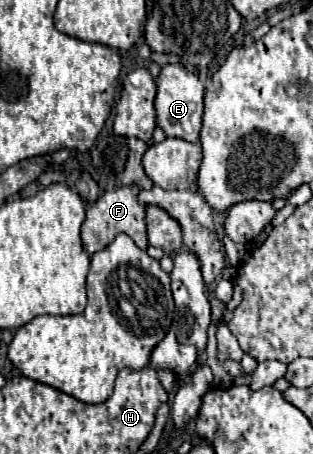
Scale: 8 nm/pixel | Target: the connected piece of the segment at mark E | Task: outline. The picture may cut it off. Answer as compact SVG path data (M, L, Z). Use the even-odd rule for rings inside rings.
M180 63L164 65L162 73L156 81L158 81L158 93L156 93L154 103L156 103L158 127L162 127L168 137L180 137L190 143L200 143L205 92L202 81Z

